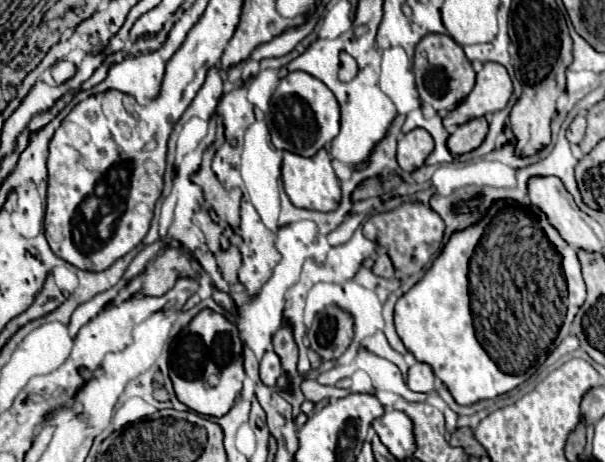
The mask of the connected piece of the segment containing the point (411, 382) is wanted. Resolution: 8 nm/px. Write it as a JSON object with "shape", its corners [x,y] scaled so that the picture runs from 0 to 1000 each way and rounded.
{"shape":[[[686,784],[683,797],[676,797],[676,818],[673,818],[673,835],[683,848],[699,848],[699,853],[716,853],[719,835],[716,835],[716,801],[706,788]]]}

